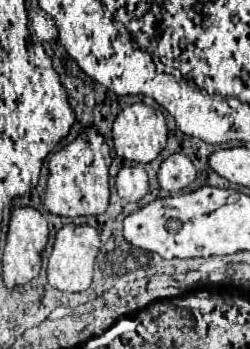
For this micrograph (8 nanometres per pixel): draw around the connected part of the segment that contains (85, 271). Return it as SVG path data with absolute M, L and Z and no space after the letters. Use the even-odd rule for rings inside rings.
M65 225L63 229L59 229L47 265L49 285L59 291L87 291L93 281L93 267L99 249L101 249L101 241L97 229L89 225Z

